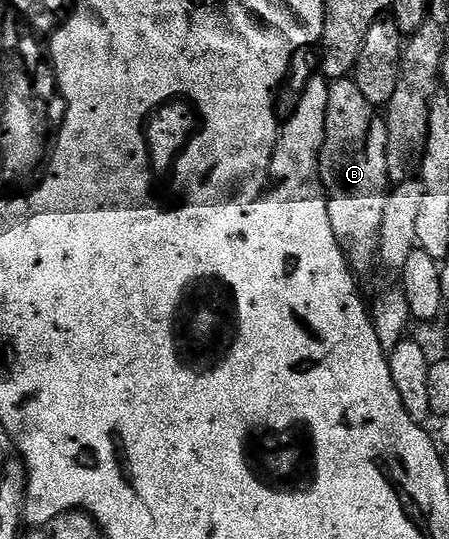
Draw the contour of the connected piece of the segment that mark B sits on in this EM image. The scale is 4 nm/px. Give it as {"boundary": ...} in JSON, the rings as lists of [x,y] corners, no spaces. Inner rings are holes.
{"boundary":[[[353,78],[335,79],[329,84],[330,92],[328,93],[328,109],[326,110],[326,124],[324,125],[324,141],[322,150],[318,153],[318,177],[322,180],[322,186],[328,196],[326,204],[328,205],[328,217],[332,221],[332,229],[342,245],[342,252],[345,253],[350,261],[350,266],[359,276],[366,275],[373,267],[376,267],[378,258],[378,234],[380,233],[380,223],[384,221],[384,205],[386,204],[386,193],[388,190],[388,161],[386,160],[386,120],[376,116],[375,107],[364,98],[364,93],[356,89]]]}

